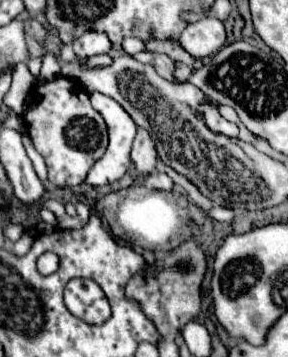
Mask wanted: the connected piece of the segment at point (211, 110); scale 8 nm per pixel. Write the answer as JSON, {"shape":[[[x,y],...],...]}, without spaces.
{"shape":[[[200,106],[200,112],[202,112],[208,128],[212,128],[214,132],[220,132],[220,134],[226,134],[226,136],[238,136],[238,126],[224,120],[216,106]]]}

